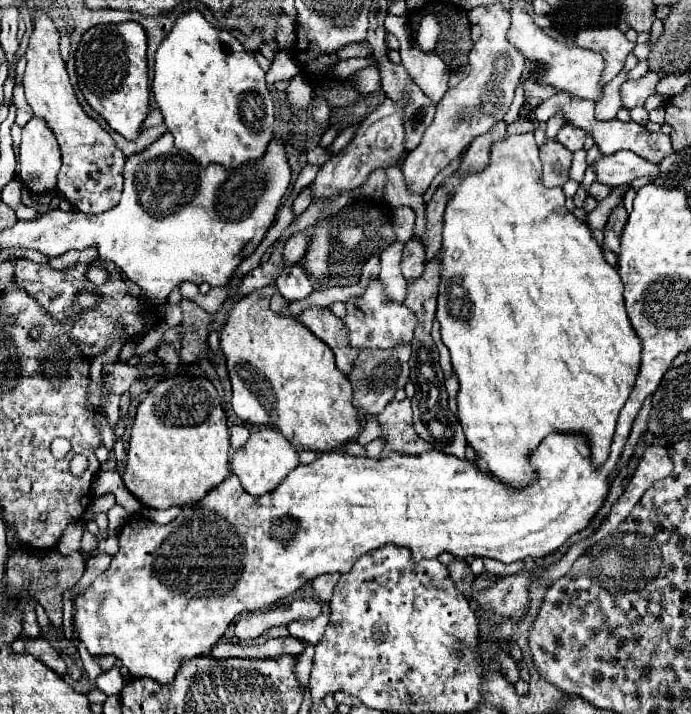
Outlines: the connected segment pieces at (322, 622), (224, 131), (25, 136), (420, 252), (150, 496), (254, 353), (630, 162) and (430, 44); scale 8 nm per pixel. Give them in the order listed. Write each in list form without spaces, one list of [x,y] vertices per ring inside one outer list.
[[[322,612],[318,618],[314,620],[294,620],[290,624],[286,624],[286,630],[290,632],[290,636],[294,638],[300,638],[304,642],[310,642],[310,644],[316,644],[322,634],[324,634],[324,628],[328,624],[328,612]]]
[[[198,10],[182,12],[170,32],[162,38],[156,50],[152,92],[164,116],[168,132],[174,136],[176,148],[192,154],[200,164],[224,164],[236,168],[242,162],[258,160],[274,136],[274,102],[264,80],[264,70],[254,56],[228,32],[218,30]]]
[[[32,116],[32,120],[22,128],[18,164],[18,176],[24,180],[28,190],[42,194],[56,188],[56,174],[60,170],[60,146],[46,120]]]
[[[416,238],[404,244],[400,268],[402,268],[402,274],[408,282],[414,282],[422,276],[422,272],[424,272],[424,246]]]
[[[176,374],[160,380],[140,402],[128,446],[124,484],[150,508],[184,506],[202,500],[230,476],[230,428],[212,382],[202,376]]]
[[[272,282],[248,296],[242,296],[236,304],[232,304],[226,314],[226,324],[220,330],[220,350],[226,356],[226,368],[232,384],[232,410],[244,424],[278,428],[298,452],[326,452],[328,448],[342,446],[352,440],[360,428],[360,414],[356,414],[356,408],[352,406],[352,386],[336,368],[334,354],[328,344],[316,338],[296,318],[270,310],[273,292]]]
[[[620,150],[610,156],[600,156],[592,166],[596,168],[596,180],[614,188],[618,184],[628,184],[638,176],[650,176],[650,178],[658,176],[656,164],[642,160],[640,156],[628,150]]]
[[[434,14],[422,18],[420,28],[418,28],[418,46],[420,46],[422,52],[434,52],[440,30],[442,30],[440,22],[438,22],[438,18]]]

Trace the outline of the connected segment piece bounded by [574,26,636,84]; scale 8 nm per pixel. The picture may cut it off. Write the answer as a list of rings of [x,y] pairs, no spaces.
[[[615,26],[586,28],[578,32],[578,36],[574,36],[574,42],[580,48],[590,48],[604,56],[606,60],[604,84],[610,82],[624,68],[628,52],[632,52],[636,46],[636,42],[630,42],[624,36],[624,32]]]

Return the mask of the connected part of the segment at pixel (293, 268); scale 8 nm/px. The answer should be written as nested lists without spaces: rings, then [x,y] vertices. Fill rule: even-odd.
[[[302,264],[286,266],[284,272],[280,274],[280,278],[276,280],[276,286],[278,286],[278,292],[286,300],[302,300],[314,290],[306,270],[302,268]]]

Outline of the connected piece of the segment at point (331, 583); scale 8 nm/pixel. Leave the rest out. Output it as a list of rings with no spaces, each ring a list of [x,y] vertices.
[[[324,574],[324,576],[318,576],[316,580],[312,580],[316,596],[324,602],[330,602],[330,596],[332,596],[332,590],[334,590],[338,578],[340,578],[340,574]]]

